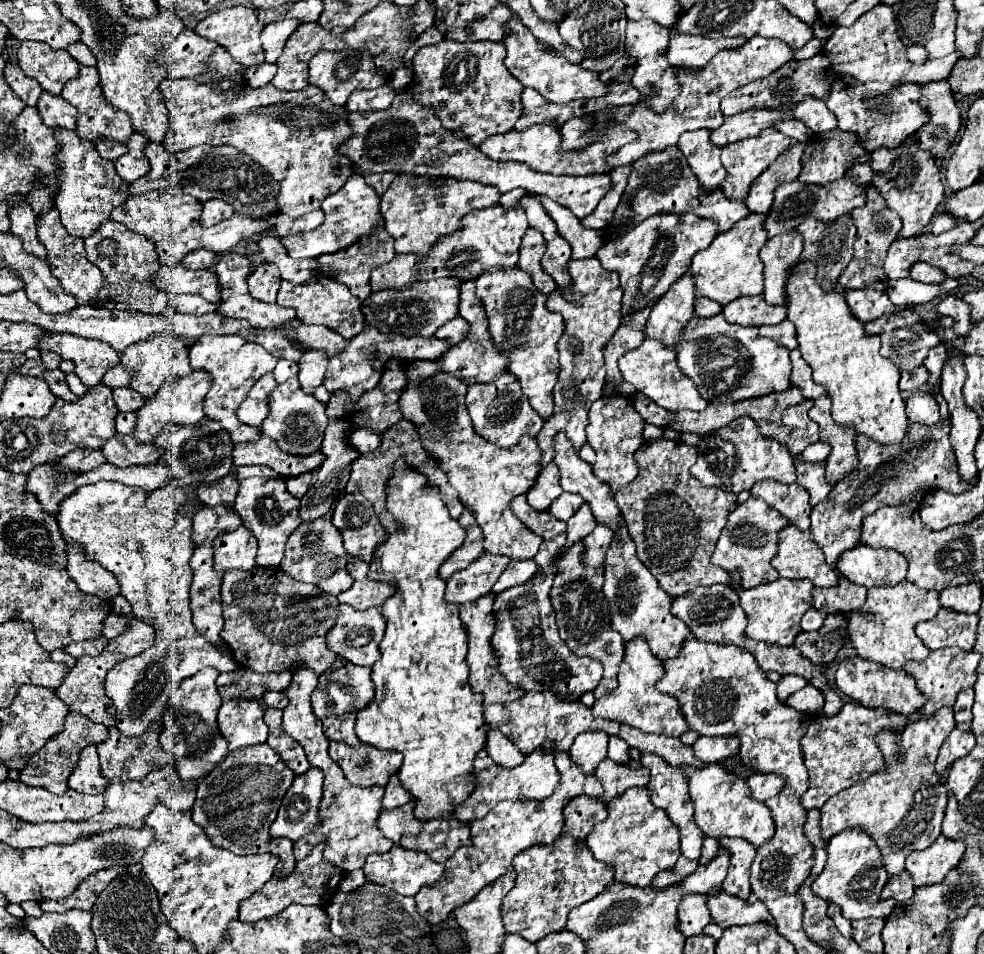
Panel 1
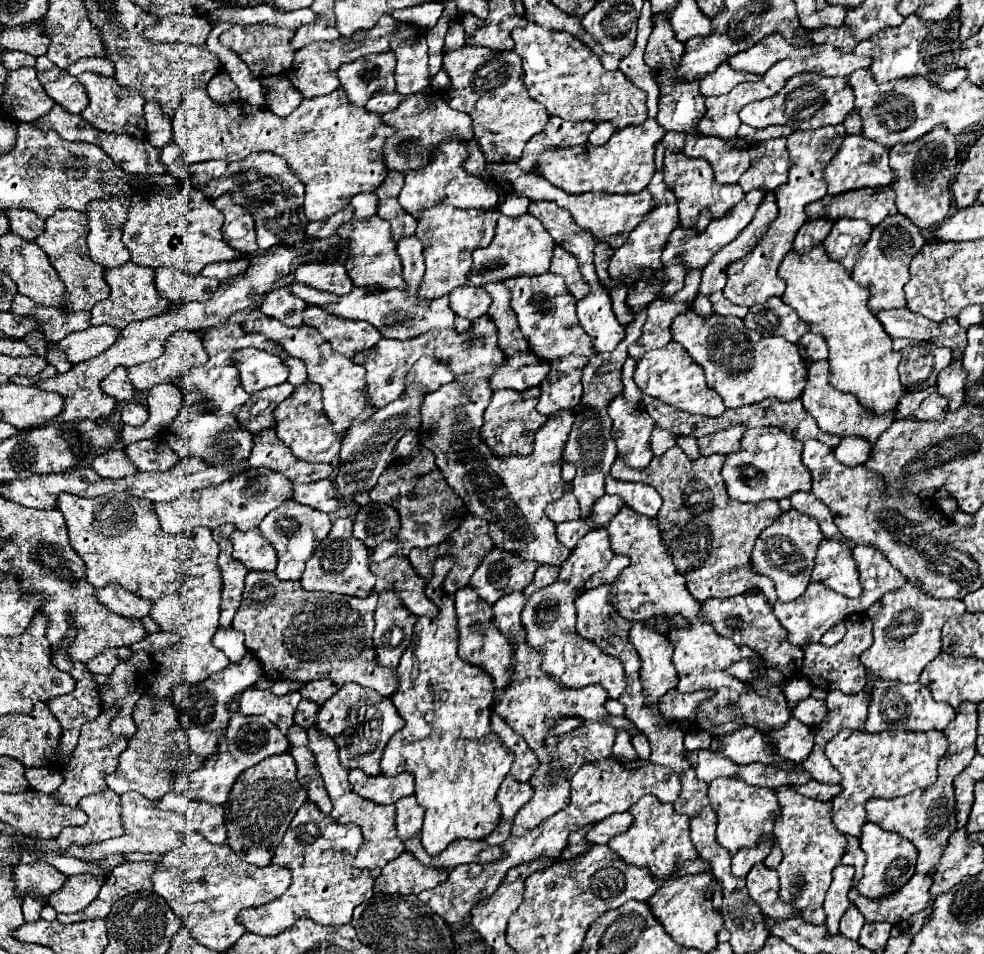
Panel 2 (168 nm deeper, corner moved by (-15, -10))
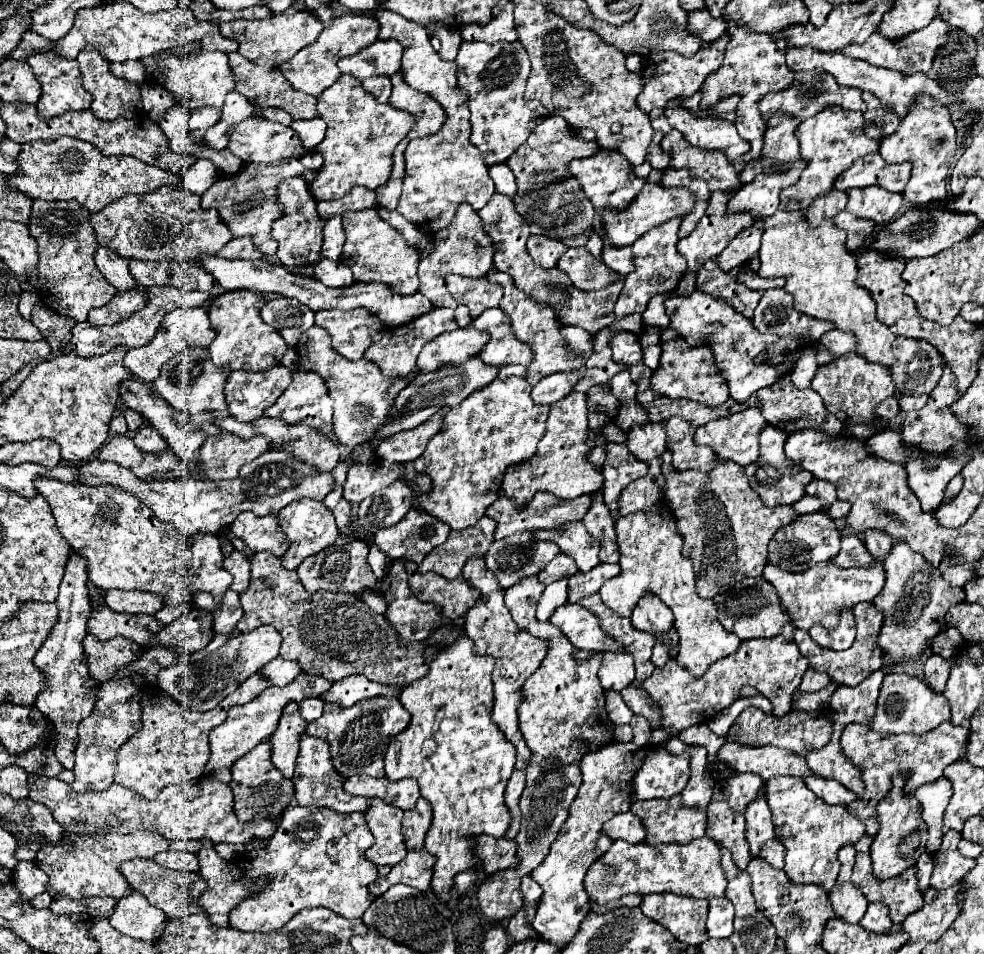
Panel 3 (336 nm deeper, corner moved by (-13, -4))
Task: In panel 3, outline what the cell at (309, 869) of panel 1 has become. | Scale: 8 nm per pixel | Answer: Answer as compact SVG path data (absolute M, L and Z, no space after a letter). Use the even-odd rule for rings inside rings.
M290 807L282 821L272 835L272 841L266 849L258 849L254 853L244 853L240 859L240 865L246 873L246 877L274 877L274 883L270 883L266 889L258 889L252 897L242 901L232 913L230 913L230 927L240 931L260 931L260 933L272 933L280 927L284 927L298 911L308 907L326 907L334 911L336 915L344 919L356 919L362 917L362 913L370 907L374 901L374 895L370 893L368 885L378 877L376 867L364 859L364 851L374 843L374 837L370 837L370 829L366 829L364 813L334 813L330 809L306 809L306 807Z

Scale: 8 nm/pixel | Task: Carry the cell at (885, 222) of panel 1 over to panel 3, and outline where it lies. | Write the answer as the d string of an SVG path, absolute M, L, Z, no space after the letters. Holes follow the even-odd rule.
M876 237L870 239L868 245L862 247L860 253L856 253L856 263L858 263L858 285L862 285L864 289L868 289L876 301L876 317L878 321L882 321L884 325L892 325L898 319L910 319L914 315L918 315L914 301L904 293L906 281L902 279L902 271L906 265L904 257L892 257L888 253L882 253L874 247L870 247L876 241Z

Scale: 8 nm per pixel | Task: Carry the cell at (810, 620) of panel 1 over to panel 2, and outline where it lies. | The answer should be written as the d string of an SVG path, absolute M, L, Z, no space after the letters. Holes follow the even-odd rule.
M840 623L836 629L828 631L828 633L820 639L820 643L822 643L822 645L826 645L826 647L832 647L832 645L840 643L840 639L844 637L844 631L846 631L846 627L844 627L844 623Z

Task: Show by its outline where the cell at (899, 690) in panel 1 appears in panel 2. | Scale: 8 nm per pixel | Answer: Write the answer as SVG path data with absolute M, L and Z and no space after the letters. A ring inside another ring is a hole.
M878 679L872 687L872 705L864 731L944 731L954 719L954 709L948 703L938 703L932 699L932 693L922 683L900 683L900 681L882 681Z

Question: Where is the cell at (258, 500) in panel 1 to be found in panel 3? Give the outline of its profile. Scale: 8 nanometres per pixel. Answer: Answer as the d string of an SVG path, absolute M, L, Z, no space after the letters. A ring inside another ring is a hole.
M300 499L300 501L292 501L290 505L282 507L278 513L278 525L280 529L286 533L288 537L288 551L282 557L282 567L284 569L296 569L306 557L326 549L328 545L332 545L338 537L338 527L334 521L334 515L330 513L330 509L326 509L324 503L320 501L312 501L312 499Z

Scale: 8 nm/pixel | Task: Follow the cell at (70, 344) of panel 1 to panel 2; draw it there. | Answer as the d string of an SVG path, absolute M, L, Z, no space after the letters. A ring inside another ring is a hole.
M116 367L102 383L102 391L114 397L116 401L132 401L136 391L132 387L132 381L128 379L128 371L124 367Z

